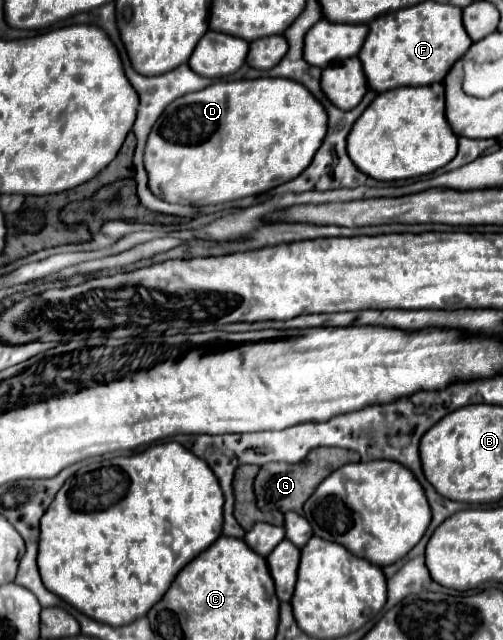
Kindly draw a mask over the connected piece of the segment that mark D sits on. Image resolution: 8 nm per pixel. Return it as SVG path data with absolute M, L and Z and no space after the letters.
M261 77L213 83L173 101L153 125L145 147L149 187L167 203L193 207L267 193L307 169L323 133L327 113L297 81Z

